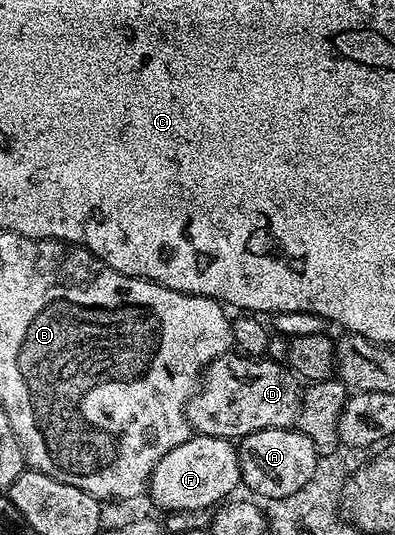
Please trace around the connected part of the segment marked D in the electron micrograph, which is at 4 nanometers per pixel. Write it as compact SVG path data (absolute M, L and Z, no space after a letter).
M228 353L203 371L187 403L187 420L194 434L238 441L261 429L290 428L298 420L300 402L300 380L284 364L270 357Z

